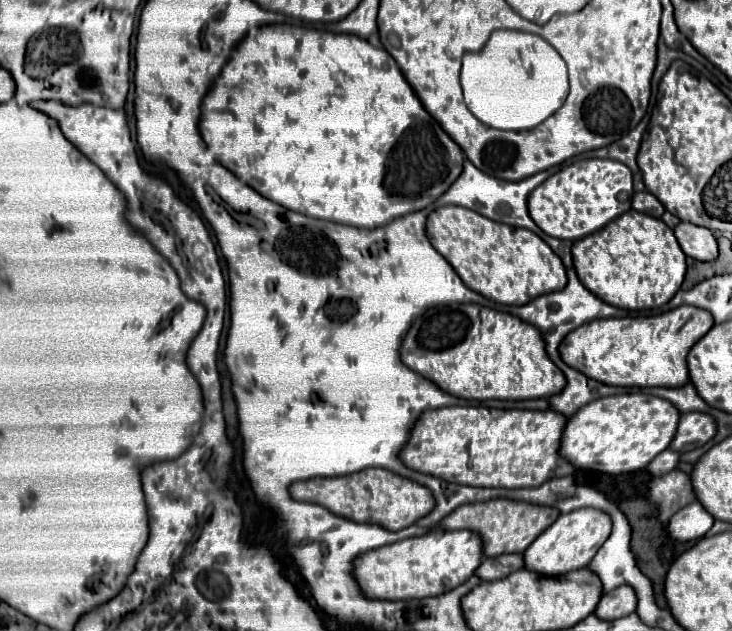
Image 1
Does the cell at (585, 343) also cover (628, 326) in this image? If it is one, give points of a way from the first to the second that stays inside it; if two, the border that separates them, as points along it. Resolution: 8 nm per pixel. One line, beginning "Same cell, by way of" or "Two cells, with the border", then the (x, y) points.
Same cell, by way of (601, 331), (620, 336)

